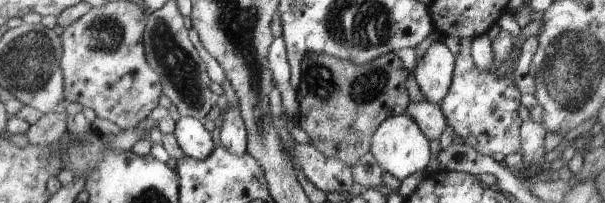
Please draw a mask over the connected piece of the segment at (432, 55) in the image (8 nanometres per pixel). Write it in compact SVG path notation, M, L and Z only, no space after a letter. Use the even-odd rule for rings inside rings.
M442 39L432 42L412 72L422 94L426 96L426 101L441 104L444 96L448 94L454 68L454 53L442 42Z

